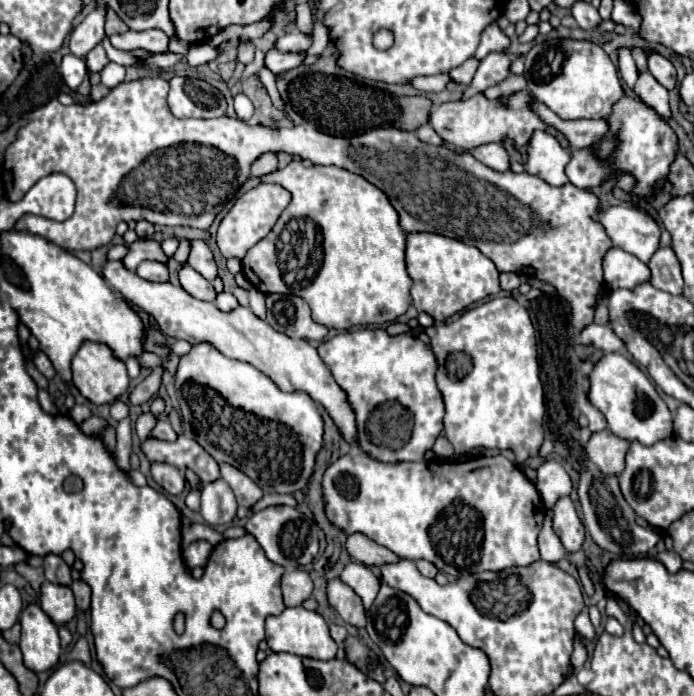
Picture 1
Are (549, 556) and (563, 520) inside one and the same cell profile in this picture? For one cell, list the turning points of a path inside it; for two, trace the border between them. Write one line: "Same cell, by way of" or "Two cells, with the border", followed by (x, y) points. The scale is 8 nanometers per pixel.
Two cells, with the border (552, 510), (554, 532), (556, 532), (556, 534), (560, 537), (561, 543), (564, 545), (565, 551), (568, 554)

